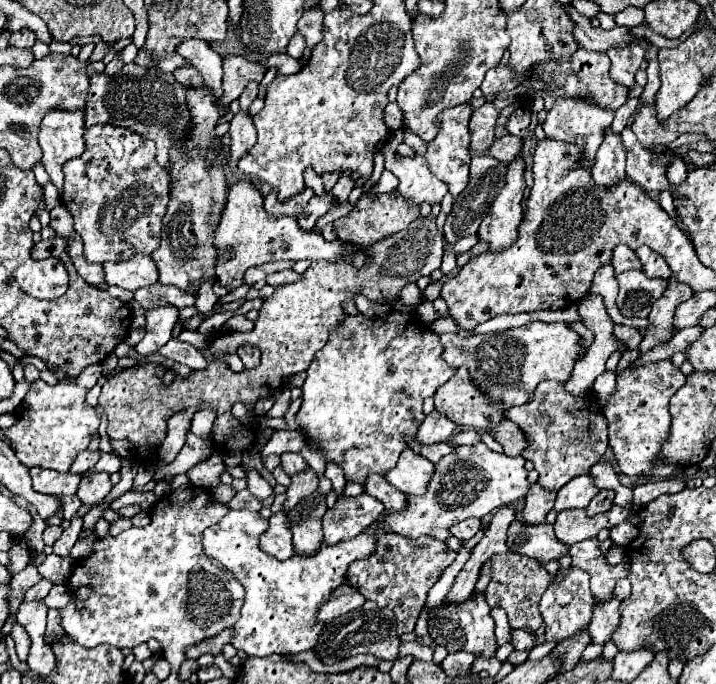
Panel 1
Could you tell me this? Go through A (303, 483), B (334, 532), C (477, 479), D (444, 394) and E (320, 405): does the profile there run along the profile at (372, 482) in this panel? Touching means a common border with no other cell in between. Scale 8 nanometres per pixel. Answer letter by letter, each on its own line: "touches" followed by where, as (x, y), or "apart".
A: apart
B: touches (376, 499)
C: touches (398, 508)
D: apart
E: touches (371, 473)

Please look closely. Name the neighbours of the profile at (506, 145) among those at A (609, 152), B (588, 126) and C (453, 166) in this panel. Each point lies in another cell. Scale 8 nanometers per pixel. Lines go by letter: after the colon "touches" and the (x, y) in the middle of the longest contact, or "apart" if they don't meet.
A: apart
B: apart
C: apart

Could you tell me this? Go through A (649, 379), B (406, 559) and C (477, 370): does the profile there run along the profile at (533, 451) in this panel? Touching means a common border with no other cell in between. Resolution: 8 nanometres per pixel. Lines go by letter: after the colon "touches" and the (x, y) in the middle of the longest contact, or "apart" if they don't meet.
A: touches (607, 423)
B: apart
C: touches (533, 391)

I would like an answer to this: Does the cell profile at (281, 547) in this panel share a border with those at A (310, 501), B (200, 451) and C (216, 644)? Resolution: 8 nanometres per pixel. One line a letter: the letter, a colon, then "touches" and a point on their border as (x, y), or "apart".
A: touches (291, 534)
B: apart
C: apart

